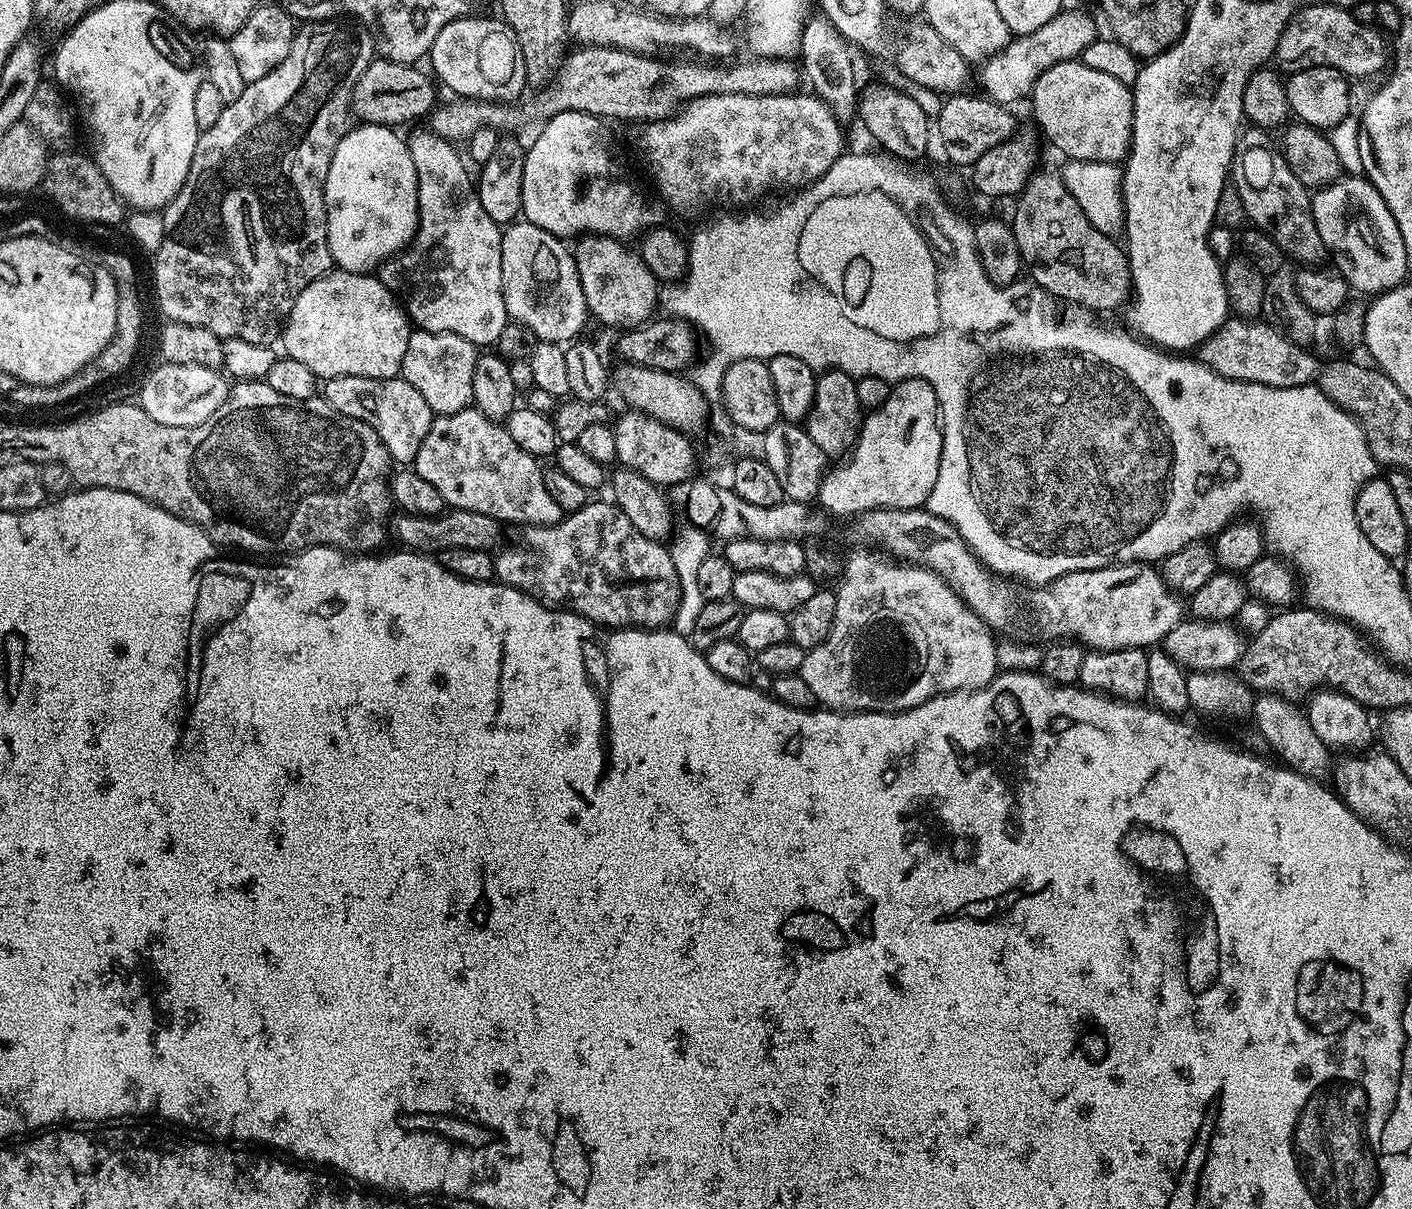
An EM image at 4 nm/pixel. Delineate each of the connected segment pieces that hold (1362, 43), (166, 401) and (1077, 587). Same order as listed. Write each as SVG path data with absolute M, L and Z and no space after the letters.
M1335 2L1328 4L1316 4L1303 9L1302 18L1290 23L1277 44L1275 59L1280 59L1279 67L1288 68L1292 72L1301 72L1307 68L1333 68L1341 77L1348 76L1372 76L1389 67L1390 48L1384 45L1385 33L1379 27L1363 24L1355 18L1354 14L1346 8L1338 7Z
M170 364L160 365L149 374L140 388L138 403L141 408L154 418L154 422L162 422L162 426L198 426L206 422L226 402L230 391L229 381L223 371L202 364Z
M1148 562L1071 572L1051 581L1050 588L1048 620L1041 622L1041 634L1052 636L1048 638L1071 638L1098 652L1151 649L1181 624L1186 612L1185 605L1180 605L1181 597Z

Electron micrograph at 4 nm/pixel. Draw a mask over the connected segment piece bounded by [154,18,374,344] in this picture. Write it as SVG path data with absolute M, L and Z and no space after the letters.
M344 18L305 23L297 31L296 38L292 41L290 54L286 54L284 61L274 70L270 70L266 78L258 78L258 82L245 84L242 95L234 98L234 102L225 104L218 122L214 122L210 130L201 132L198 146L194 150L194 158L190 162L190 174L186 174L186 182L182 190L178 190L176 197L163 209L164 237L159 248L154 252L156 256L156 300L160 303L161 310L168 315L169 321L190 326L202 326L210 330L210 334L219 336L223 341L230 338L246 338L246 342L272 344L281 339L284 321L288 319L298 294L302 294L302 290L306 290L310 282L322 278L334 268L328 245L328 215L324 201L324 183L326 174L330 170L330 162L334 158L336 143L354 127L352 95L362 74L372 64L373 59L374 37L367 28L359 23L349 22Z

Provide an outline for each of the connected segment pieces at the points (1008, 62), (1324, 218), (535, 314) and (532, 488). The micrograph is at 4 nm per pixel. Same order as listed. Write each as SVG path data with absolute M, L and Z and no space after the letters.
M1062 10L1054 18L1050 18L1050 22L1046 22L1046 26L1042 26L1042 30L1034 30L1030 34L1019 38L1009 39L1008 45L1000 52L996 52L993 56L987 57L979 65L980 68L980 84L984 87L983 95L987 99L992 100L995 104L1012 106L1015 100L1020 100L1031 93L1032 88L1038 82L1038 78L1042 74L1046 74L1046 70L1050 70L1050 66L1054 66L1058 62L1066 62L1067 60L1075 60L1081 56L1086 50L1086 46L1090 46L1098 38L1097 23L1088 24L1093 17L1082 12L1068 12Z
M1348 174L1325 188L1319 189L1312 196L1312 213L1314 214L1314 226L1318 226L1318 234L1324 243L1324 251L1330 257L1335 271L1348 281L1349 289L1360 292L1372 292L1379 294L1385 291L1384 284L1384 228L1393 227L1392 216L1388 213L1386 202L1382 194L1367 178L1361 178L1356 174Z
M513 222L502 232L502 294L509 317L515 323L524 325L537 341L563 345L572 342L584 328L584 319L590 313L586 298L582 294L582 282L578 278L576 259L569 245L561 237L550 234L527 222Z
M474 406L445 416L433 415L432 425L422 438L422 446L418 446L414 471L426 478L426 482L430 482L438 494L442 494L449 509L461 508L474 514L486 514L493 522L505 520L508 524L524 524L520 526L551 526L559 524L566 515L546 491L541 461L526 454L526 450L522 450L522 446L510 438L503 423L491 420L485 412L480 412Z

